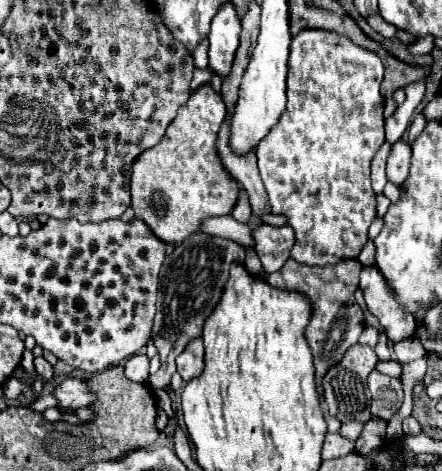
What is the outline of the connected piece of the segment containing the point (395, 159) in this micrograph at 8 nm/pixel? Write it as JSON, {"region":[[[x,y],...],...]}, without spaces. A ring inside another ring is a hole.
{"region":[[[400,139],[392,145],[392,151],[388,155],[386,175],[394,185],[400,187],[408,177],[408,167],[410,167],[410,145]]]}

